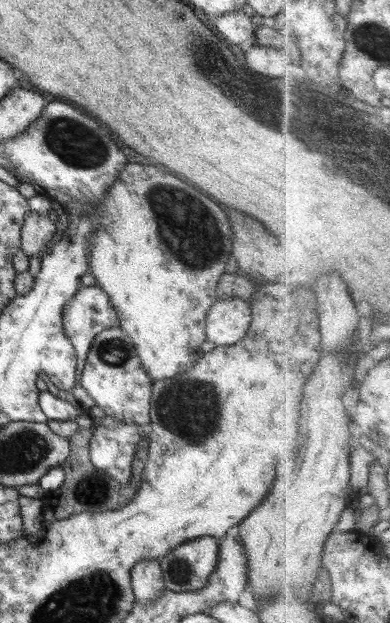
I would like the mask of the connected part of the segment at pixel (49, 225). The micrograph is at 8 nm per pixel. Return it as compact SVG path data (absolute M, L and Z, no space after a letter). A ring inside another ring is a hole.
M30 212L21 228L21 249L30 256L38 256L39 251L50 244L57 225L53 215Z

